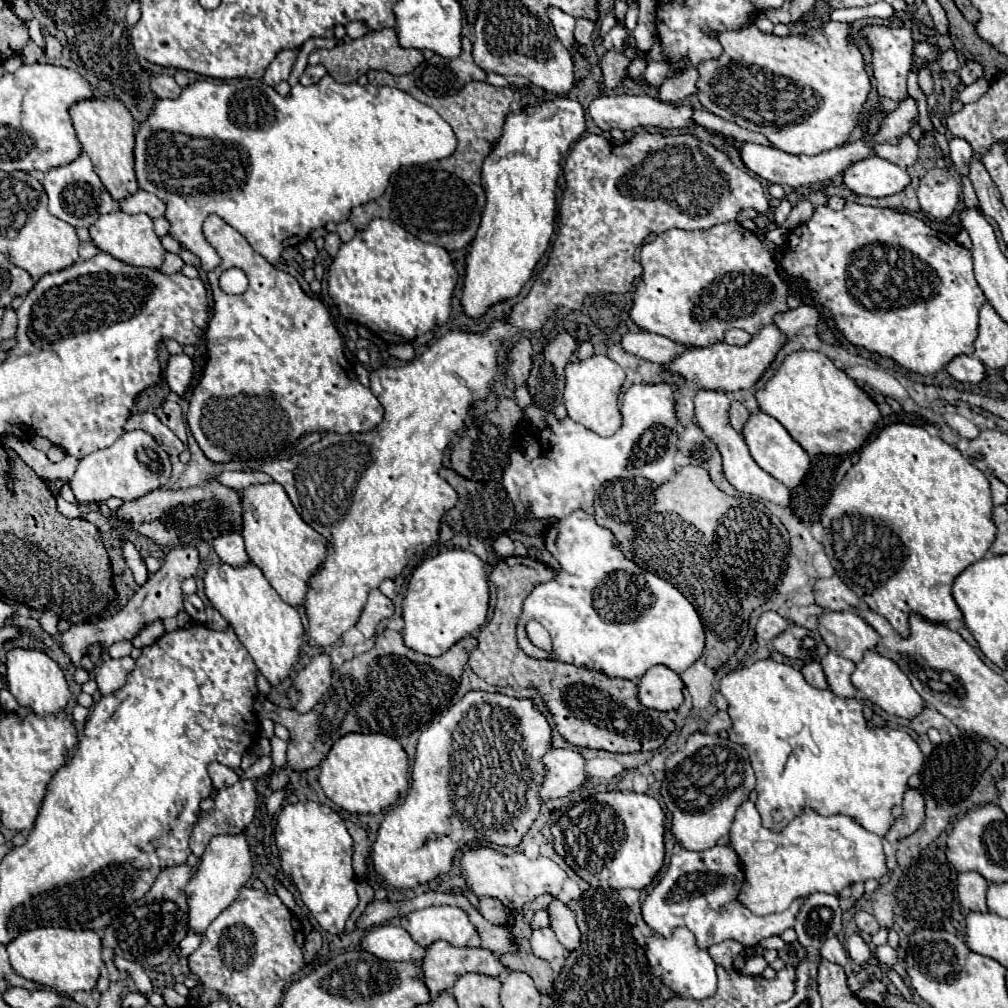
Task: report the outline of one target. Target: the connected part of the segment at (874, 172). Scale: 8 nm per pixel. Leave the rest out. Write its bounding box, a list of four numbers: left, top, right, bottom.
[843,155,911,199]

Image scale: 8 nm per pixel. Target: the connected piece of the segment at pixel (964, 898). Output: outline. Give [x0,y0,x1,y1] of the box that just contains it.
[957,873,989,913]

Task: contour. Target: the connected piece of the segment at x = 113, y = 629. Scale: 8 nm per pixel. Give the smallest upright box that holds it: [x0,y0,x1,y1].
[61,547,199,685]

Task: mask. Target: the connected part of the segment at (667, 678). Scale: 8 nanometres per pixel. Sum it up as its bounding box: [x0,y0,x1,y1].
[639,665,683,711]

